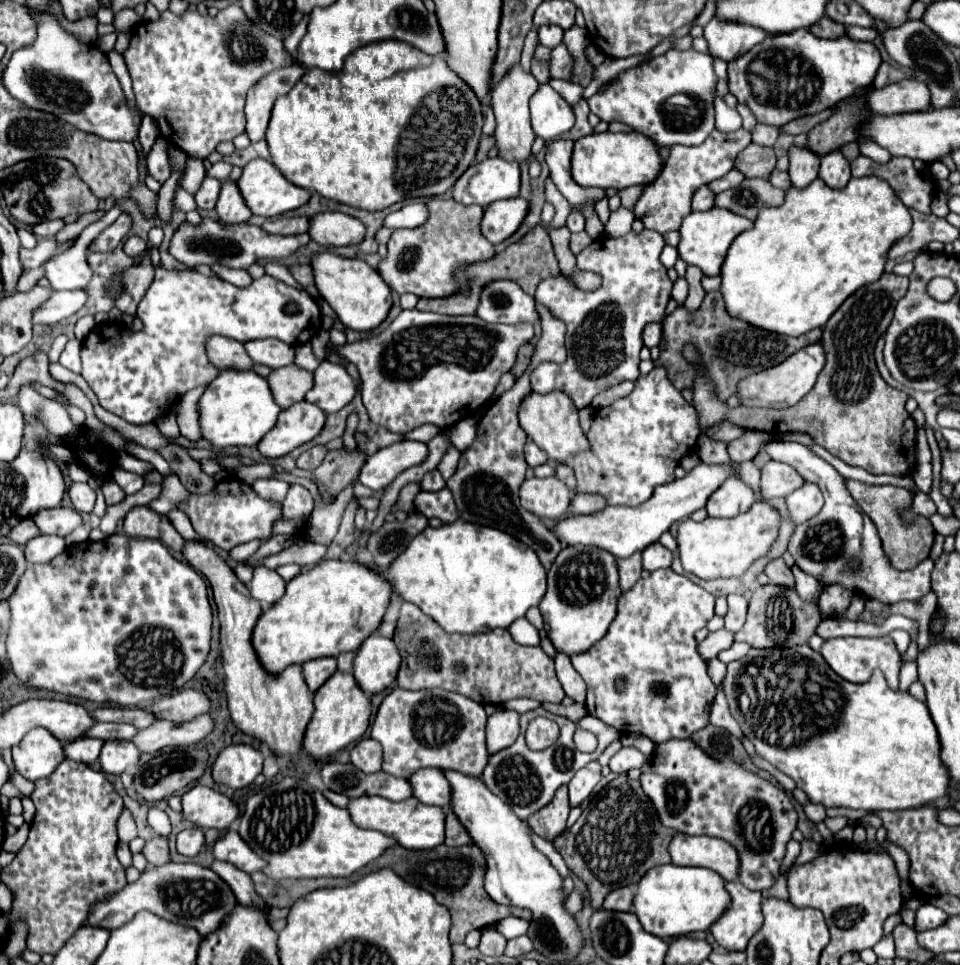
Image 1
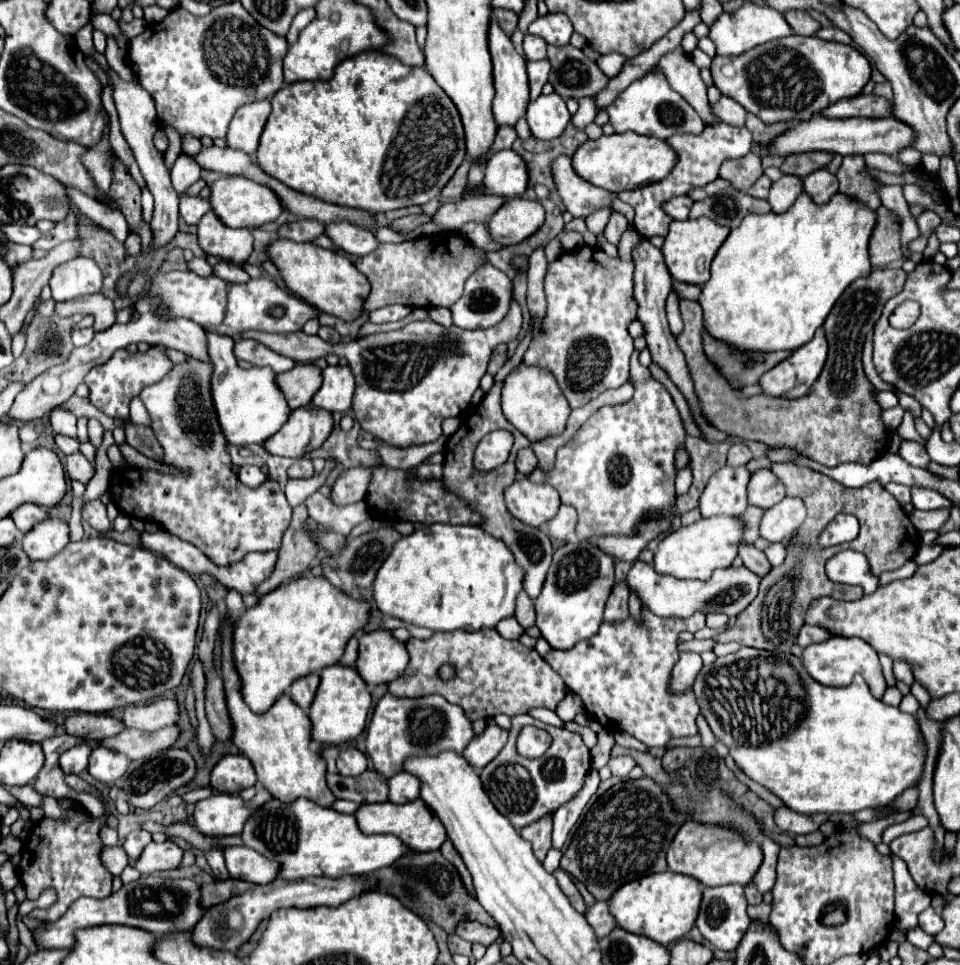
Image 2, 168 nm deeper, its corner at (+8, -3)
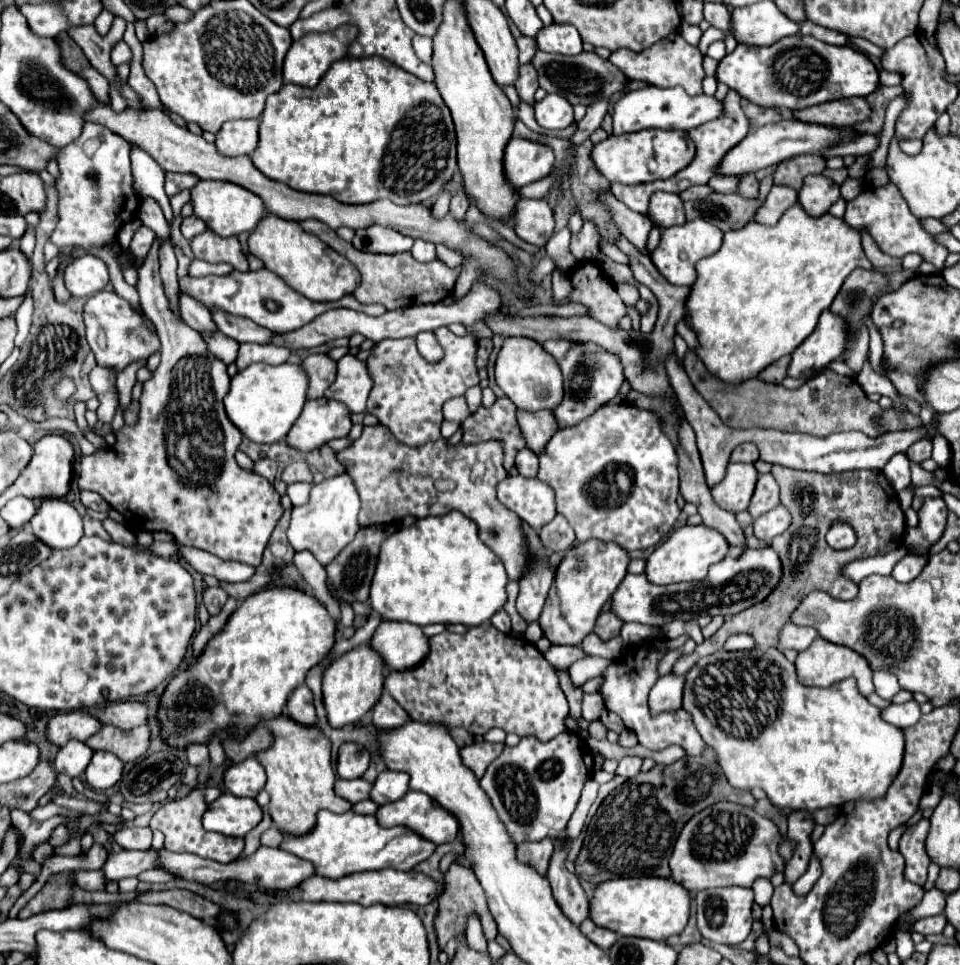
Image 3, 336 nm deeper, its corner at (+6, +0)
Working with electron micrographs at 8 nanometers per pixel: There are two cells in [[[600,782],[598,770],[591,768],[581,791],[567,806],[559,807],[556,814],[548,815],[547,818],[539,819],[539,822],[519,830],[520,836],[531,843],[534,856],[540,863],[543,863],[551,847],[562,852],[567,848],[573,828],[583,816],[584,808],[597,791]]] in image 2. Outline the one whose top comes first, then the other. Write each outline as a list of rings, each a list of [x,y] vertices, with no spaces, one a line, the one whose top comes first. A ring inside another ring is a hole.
[[[591,768],[579,794],[576,794],[575,798],[567,803],[567,806],[559,807],[559,810],[556,810],[556,814],[553,814],[551,847],[562,852],[567,848],[573,828],[577,825],[580,817],[583,816],[584,808],[595,794],[594,792],[597,791],[600,782],[598,770]]]
[[[548,815],[547,818],[539,819],[539,822],[531,823],[519,830],[520,836],[531,843],[534,856],[540,863],[543,863],[546,853],[552,846],[552,832],[553,815]]]

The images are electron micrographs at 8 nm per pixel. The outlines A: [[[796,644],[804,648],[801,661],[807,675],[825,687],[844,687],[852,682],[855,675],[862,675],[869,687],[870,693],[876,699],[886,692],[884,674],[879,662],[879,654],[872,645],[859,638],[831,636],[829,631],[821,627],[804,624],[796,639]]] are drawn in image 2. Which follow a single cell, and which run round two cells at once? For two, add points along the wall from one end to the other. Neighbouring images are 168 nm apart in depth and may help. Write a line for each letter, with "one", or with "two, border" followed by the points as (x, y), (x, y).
A: two, border (831, 636), (819, 642), (809, 644), (804, 648)

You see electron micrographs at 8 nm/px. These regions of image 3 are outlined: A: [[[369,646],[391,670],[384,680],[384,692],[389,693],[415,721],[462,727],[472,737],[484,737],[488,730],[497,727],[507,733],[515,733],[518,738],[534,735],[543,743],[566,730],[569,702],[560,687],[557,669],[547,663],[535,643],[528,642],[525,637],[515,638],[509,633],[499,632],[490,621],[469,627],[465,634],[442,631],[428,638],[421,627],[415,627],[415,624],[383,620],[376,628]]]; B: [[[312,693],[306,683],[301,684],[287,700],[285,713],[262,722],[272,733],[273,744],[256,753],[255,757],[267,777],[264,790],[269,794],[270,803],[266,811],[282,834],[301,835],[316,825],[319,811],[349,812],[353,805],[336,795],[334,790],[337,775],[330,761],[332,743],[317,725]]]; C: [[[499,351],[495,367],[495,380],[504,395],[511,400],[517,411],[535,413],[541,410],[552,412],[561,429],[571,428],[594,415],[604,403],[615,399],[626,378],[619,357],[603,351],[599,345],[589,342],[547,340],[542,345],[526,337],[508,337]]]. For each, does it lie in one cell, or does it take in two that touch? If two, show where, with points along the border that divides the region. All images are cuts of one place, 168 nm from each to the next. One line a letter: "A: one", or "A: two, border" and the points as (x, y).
A: two, border (429, 638), (428, 650), (420, 661), (411, 667), (391, 671)
B: two, border (285, 713), (296, 722), (304, 725), (316, 723)
C: two, border (541, 345), (555, 360), (562, 374), (563, 396), (552, 412)

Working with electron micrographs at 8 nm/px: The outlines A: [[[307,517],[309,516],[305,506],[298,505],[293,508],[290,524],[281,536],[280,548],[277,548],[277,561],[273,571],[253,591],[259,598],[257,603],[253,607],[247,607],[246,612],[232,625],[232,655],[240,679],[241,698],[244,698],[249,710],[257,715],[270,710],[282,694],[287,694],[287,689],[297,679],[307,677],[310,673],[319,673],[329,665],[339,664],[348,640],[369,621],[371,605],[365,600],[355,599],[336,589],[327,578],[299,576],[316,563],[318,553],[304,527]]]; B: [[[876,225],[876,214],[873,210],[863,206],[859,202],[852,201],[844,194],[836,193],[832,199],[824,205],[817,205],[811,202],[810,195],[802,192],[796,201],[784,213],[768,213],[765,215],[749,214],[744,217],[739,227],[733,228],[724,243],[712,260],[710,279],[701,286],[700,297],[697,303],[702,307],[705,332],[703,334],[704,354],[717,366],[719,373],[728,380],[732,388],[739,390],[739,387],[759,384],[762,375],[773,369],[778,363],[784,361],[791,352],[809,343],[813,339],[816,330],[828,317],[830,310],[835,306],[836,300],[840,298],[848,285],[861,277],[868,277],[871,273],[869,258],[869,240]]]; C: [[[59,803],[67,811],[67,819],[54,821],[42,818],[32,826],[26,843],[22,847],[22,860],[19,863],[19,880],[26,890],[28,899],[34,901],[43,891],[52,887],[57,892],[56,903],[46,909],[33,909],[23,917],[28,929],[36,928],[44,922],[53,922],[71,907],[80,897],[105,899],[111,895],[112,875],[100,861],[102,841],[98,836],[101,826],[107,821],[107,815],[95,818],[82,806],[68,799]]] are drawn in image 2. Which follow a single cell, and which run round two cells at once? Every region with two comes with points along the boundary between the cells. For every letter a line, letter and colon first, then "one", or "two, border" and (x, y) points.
A: two, border (299, 576), (282, 582), (258, 597)
B: two, border (705, 332), (707, 331), (721, 343), (736, 350), (761, 352), (788, 350), (790, 352)
C: one

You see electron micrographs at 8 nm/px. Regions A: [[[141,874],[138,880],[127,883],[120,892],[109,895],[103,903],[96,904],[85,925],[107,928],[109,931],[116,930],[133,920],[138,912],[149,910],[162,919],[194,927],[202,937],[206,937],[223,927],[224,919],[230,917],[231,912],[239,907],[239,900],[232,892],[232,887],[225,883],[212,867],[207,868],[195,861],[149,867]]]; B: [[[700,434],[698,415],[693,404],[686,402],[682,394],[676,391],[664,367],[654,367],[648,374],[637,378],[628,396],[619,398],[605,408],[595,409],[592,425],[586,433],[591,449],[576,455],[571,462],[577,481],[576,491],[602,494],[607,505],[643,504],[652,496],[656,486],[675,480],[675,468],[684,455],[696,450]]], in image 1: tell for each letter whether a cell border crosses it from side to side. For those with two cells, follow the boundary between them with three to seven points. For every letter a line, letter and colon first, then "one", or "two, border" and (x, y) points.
A: one
B: one

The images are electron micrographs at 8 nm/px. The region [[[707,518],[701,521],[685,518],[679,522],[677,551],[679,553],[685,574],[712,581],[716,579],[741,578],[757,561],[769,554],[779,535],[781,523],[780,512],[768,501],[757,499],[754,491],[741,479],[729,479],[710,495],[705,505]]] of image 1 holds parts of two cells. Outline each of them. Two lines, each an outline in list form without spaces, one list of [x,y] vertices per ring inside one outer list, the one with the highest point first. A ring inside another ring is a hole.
[[[729,479],[708,498],[707,517],[733,518],[748,512],[756,501],[753,489],[743,480]]]
[[[762,498],[748,512],[733,518],[707,517],[695,521],[685,518],[679,522],[677,551],[685,574],[712,581],[741,578],[757,561],[769,554],[779,535],[780,512]]]

